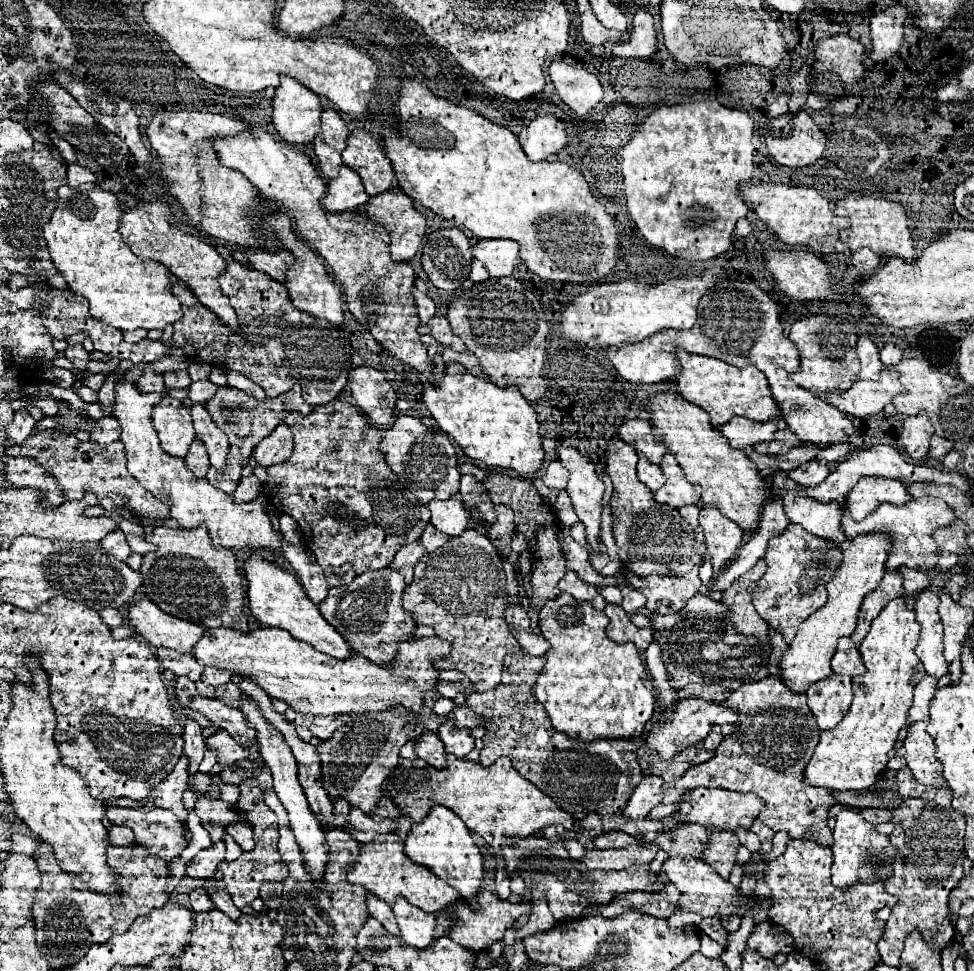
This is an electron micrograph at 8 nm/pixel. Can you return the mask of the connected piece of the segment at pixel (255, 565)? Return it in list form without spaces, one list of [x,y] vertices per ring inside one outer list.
[[[254,552],[246,560],[244,574],[246,574],[246,580],[248,580],[250,612],[262,626],[274,626],[274,628],[288,630],[296,640],[304,640],[310,646],[314,646],[316,650],[320,650],[324,654],[330,654],[334,658],[352,656],[346,640],[324,620],[324,616],[318,610],[318,604],[314,604],[306,596],[306,592],[302,588],[300,580],[296,578],[296,574],[284,570],[276,562],[270,562],[270,560],[262,558],[260,552]]]

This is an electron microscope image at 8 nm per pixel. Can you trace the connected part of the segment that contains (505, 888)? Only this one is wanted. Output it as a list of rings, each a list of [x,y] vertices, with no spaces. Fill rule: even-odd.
[[[502,868],[496,870],[496,896],[500,896],[502,900],[510,898],[510,880]]]

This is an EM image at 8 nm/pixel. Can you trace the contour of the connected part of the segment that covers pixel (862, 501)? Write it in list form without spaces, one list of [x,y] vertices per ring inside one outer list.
[[[866,476],[860,480],[846,496],[848,510],[854,520],[864,520],[878,504],[892,502],[902,506],[910,500],[908,488],[900,480],[882,478],[882,476]]]

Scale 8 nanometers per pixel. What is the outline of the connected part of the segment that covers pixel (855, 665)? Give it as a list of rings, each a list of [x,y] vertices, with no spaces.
[[[842,638],[840,640],[836,654],[834,654],[831,660],[831,668],[834,670],[834,673],[850,676],[850,678],[864,674],[864,662],[860,660],[858,646],[852,644],[850,638]]]

